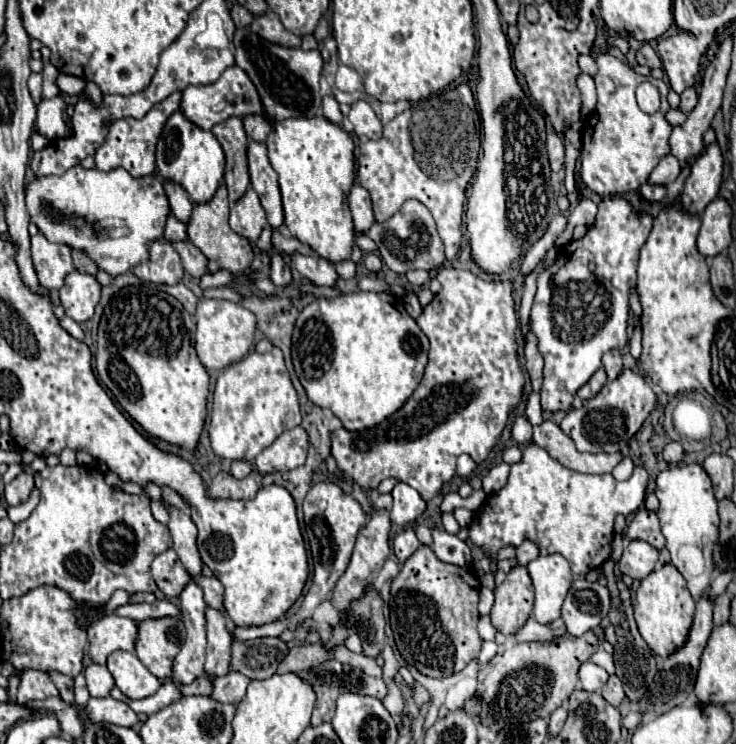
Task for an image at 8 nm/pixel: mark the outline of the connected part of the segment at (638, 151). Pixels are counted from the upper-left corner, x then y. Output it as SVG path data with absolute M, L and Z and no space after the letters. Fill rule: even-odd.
M612 54L598 56L598 74L594 78L596 90L598 90L598 104L594 110L596 120L590 120L588 126L582 130L582 182L600 194L606 196L624 196L642 184L646 184L650 172L654 166L670 154L668 136L672 132L672 126L666 122L664 114L668 110L666 94L668 86L664 80L658 80L658 88L662 96L662 108L654 114L646 114L638 108L634 98L634 88L646 80L646 76L640 76L632 72L630 66L614 58Z

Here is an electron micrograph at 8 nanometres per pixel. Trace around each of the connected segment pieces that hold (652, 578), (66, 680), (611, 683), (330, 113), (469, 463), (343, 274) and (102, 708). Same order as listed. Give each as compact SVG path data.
M658 564L640 582L640 588L636 590L636 600L634 600L634 618L642 638L648 642L654 654L668 656L686 642L692 618L694 618L694 608L696 608L696 602L690 590L686 590L686 580L682 578L682 574L678 574L678 570L674 570L672 564Z
M50 672L48 674L52 678L52 682L56 684L56 688L60 690L60 698L68 704L74 702L74 680L70 676L64 676L64 674L58 674L58 672Z
M612 674L612 676L608 678L608 682L606 682L604 690L602 690L602 696L604 696L612 706L620 706L620 702L626 698L626 694L624 694L624 690L622 690L622 682L620 682L618 676Z
M326 96L322 100L322 110L324 110L324 116L334 122L334 124L342 124L342 112L340 112L340 106L336 102L334 96Z
M467 454L458 457L456 464L456 474L460 477L468 477L474 470L474 461Z
M352 260L338 262L338 264L334 264L334 268L336 268L338 276L340 276L340 278L344 278L344 280L350 280L350 278L354 278L354 274L356 274L356 264L354 264Z
M90 698L86 704L86 716L90 722L110 722L116 726L134 726L136 712L128 704L114 698Z

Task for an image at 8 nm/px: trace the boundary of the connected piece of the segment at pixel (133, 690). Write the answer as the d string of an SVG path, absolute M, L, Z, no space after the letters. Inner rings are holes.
M112 652L108 656L108 670L114 676L116 686L134 700L156 694L160 680L136 658L134 652Z

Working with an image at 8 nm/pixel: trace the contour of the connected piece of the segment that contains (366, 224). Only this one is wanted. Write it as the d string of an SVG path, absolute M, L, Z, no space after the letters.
M356 182L348 194L348 202L350 202L352 218L354 218L354 230L356 234L364 234L374 222L368 190Z

